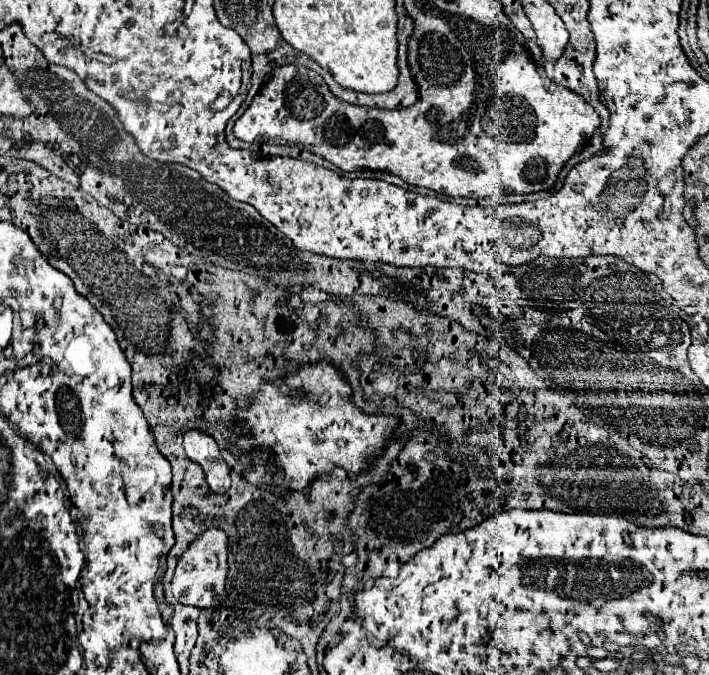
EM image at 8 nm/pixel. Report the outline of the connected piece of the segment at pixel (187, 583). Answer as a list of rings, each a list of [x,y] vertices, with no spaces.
[[[210,528],[200,534],[194,544],[180,556],[174,578],[172,578],[172,594],[180,604],[210,608],[216,610],[226,602],[226,574],[228,574],[228,536],[224,530]]]

